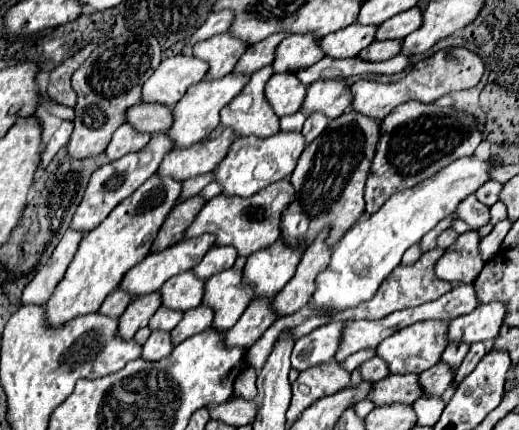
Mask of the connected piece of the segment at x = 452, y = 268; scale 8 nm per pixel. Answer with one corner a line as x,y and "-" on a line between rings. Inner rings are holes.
466,231
458,235
458,239
436,261
436,275
452,283
472,283
484,267
484,261
476,251
478,239
480,235
476,231

